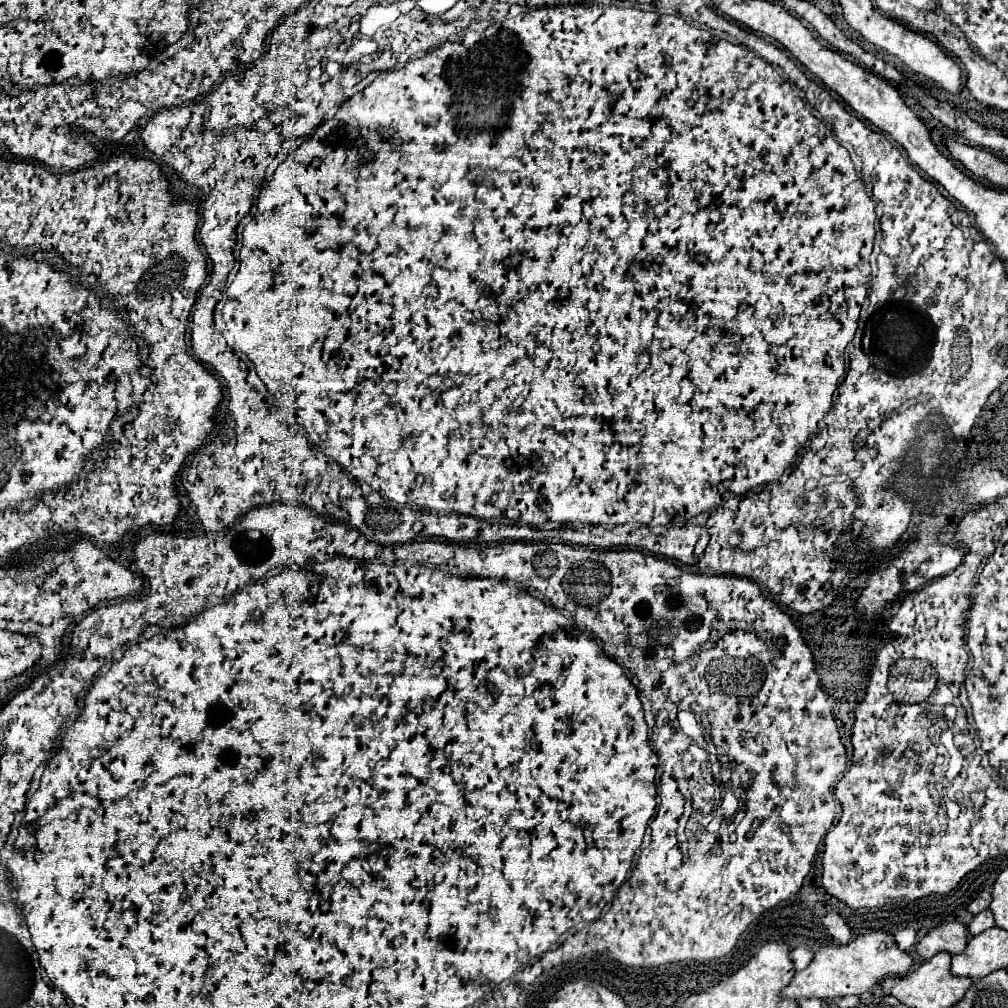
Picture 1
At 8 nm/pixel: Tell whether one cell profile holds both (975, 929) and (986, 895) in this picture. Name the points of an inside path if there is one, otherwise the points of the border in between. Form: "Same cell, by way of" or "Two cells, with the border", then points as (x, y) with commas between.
Two cells, with the border (973, 915), (979, 914), (980, 912), (982, 912), (982, 910), (989, 909)

